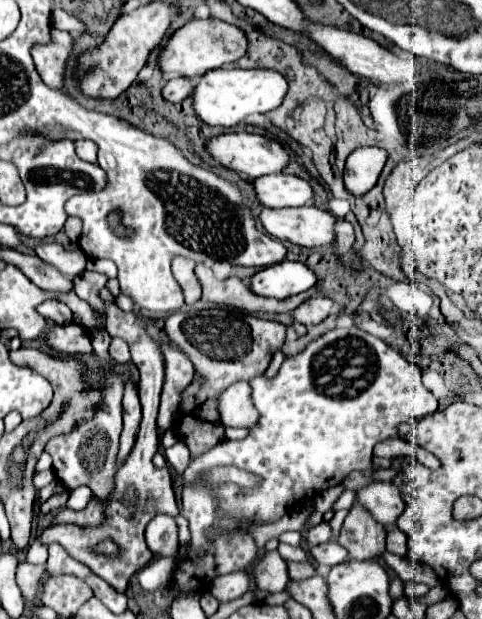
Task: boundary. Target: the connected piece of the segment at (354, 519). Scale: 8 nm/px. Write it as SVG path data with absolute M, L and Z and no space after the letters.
M353 504L341 526L339 544L349 550L349 558L369 560L385 552L385 536L385 526L377 524L361 504Z

